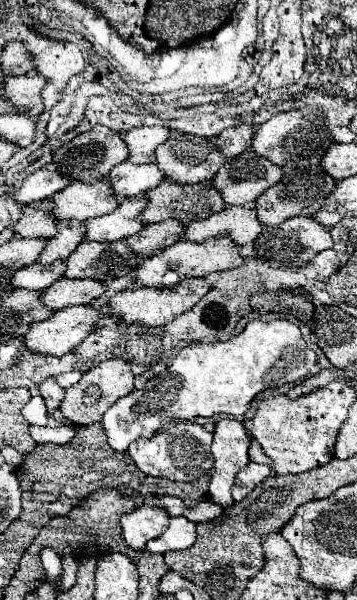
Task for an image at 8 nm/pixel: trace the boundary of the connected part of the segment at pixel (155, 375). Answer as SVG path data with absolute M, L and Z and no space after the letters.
M253 319L239 335L227 341L187 343L167 367L153 367L149 377L141 383L143 387L135 389L125 399L119 399L105 413L101 423L111 449L125 453L131 441L151 437L165 425L165 421L191 421L195 417L213 417L217 413L245 415L257 393L269 387L303 381L315 363L315 351L303 341L295 323L287 319Z

